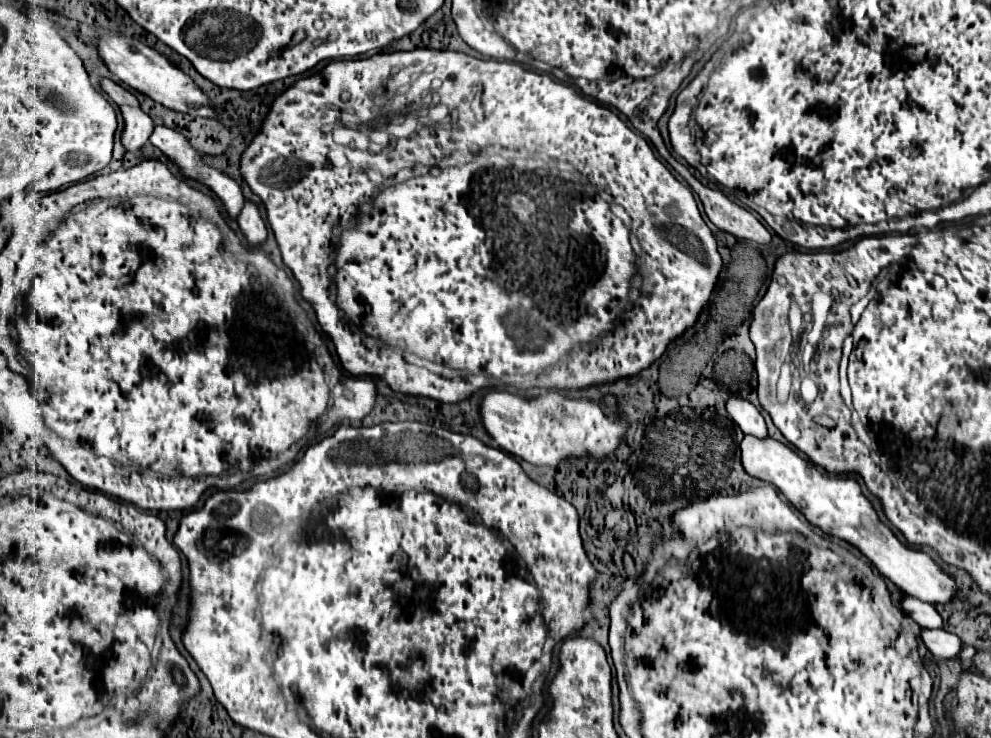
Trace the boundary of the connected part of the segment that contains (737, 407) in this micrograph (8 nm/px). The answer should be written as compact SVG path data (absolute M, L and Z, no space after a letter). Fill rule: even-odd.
M731 396L727 402L727 412L735 420L735 424L743 430L743 434L751 434L757 438L767 438L767 426L761 412L745 398Z

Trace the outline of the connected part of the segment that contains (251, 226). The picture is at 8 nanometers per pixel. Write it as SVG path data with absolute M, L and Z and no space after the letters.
M245 202L243 210L237 218L237 224L251 248L263 246L263 242L267 240L267 228L265 228L265 222L261 220L261 214L253 202Z

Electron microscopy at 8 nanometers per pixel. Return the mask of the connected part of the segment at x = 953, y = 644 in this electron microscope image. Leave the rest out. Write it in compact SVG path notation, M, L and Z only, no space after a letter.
M921 628L921 640L929 648L931 654L943 656L943 658L957 658L961 652L961 640L945 630L931 630Z

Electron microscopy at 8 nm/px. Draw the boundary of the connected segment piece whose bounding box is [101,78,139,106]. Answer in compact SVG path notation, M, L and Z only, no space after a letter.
M103 80L101 82L101 88L111 96L111 100L117 104L117 106L139 106L139 100L129 92L129 90L125 90L123 86L119 86L119 84L115 84L113 80Z

